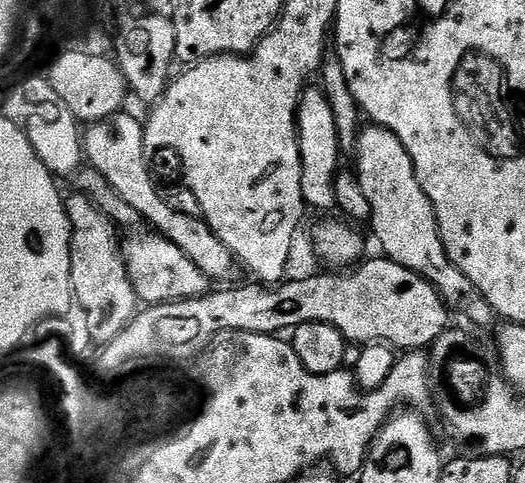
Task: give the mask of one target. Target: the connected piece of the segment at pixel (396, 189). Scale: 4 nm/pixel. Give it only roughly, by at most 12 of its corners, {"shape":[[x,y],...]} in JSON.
{"shape":[[371,123],[352,159],[381,255],[478,328],[494,307],[448,258],[400,138]]}

